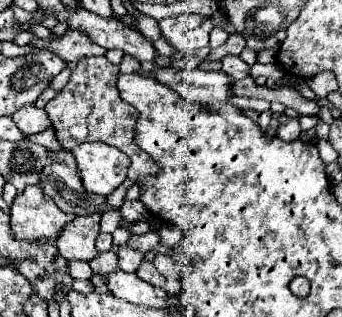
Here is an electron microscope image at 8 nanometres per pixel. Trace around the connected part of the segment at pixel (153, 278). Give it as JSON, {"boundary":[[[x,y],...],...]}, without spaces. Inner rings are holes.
{"boundary":[[[143,261],[141,267],[137,269],[137,277],[141,277],[147,283],[153,283],[157,287],[163,287],[165,285],[165,277],[153,267],[153,261]]]}

